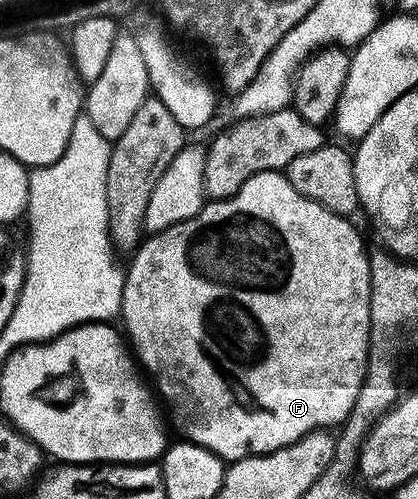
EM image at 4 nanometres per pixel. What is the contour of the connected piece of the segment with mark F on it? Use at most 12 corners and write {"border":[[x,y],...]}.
{"border":[[286,173],[144,237],[126,341],[230,464],[347,421],[371,260]]}

